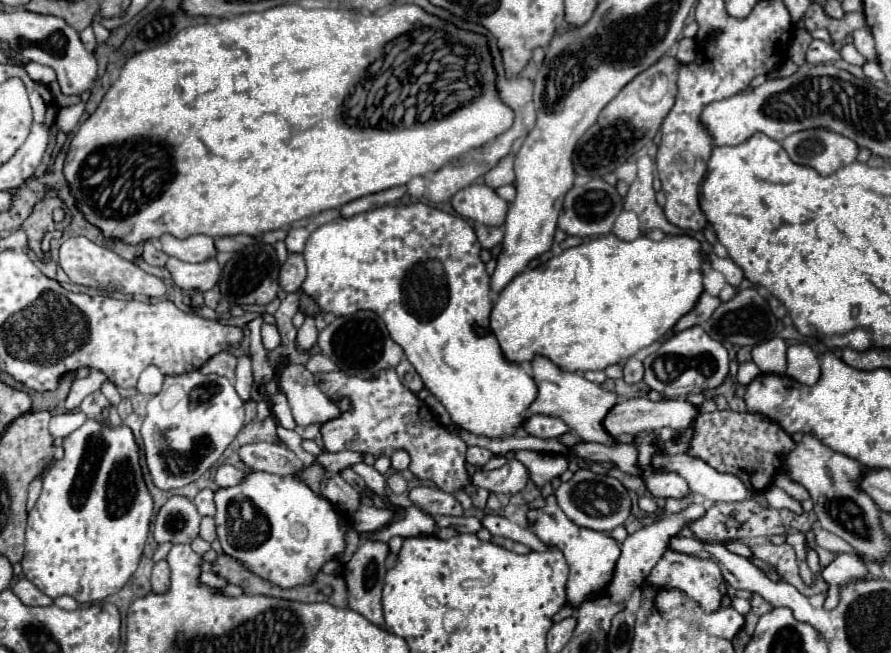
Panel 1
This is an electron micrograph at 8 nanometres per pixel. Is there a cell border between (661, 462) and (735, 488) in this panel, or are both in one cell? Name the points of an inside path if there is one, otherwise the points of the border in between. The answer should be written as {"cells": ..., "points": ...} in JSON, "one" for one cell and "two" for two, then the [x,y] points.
{"cells":"one","points":[[698,470]]}

